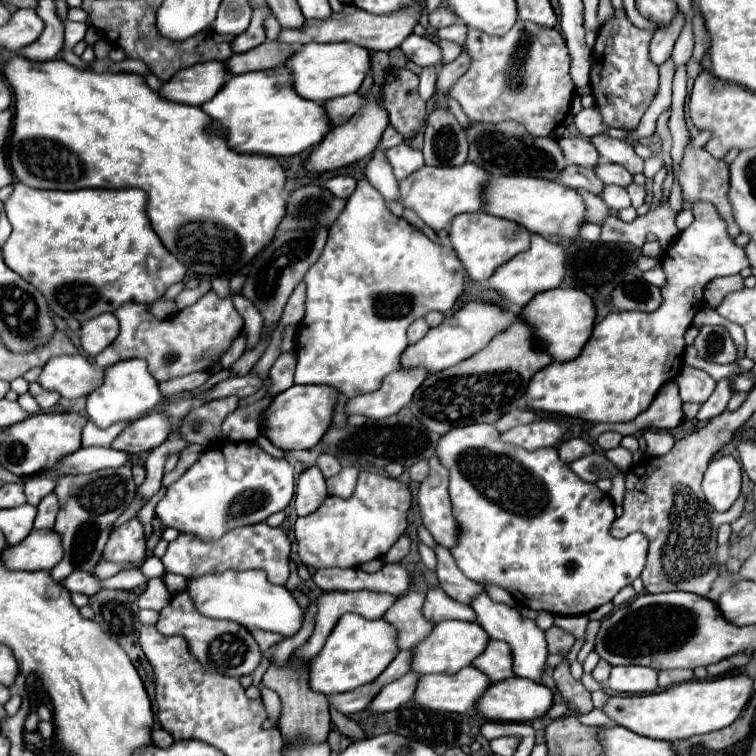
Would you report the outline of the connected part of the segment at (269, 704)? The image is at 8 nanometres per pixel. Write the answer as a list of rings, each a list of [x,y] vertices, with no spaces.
[[[261,684],[261,686],[259,686],[259,690],[261,690],[261,698],[263,698],[263,702],[265,702],[265,708],[267,708],[269,718],[277,720],[277,718],[279,718],[279,710],[281,710],[279,696],[277,696],[273,690],[269,690],[265,684]]]

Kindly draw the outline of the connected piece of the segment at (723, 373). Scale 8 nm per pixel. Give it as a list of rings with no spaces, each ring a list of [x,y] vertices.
[[[687,346],[683,355],[683,361],[685,365],[694,365],[702,370],[705,370],[714,380],[719,380],[724,377],[729,377],[732,374],[737,376],[747,375],[750,371],[741,371],[737,363],[728,365],[718,365],[709,360],[705,360],[697,356],[696,352],[690,352],[690,346]]]

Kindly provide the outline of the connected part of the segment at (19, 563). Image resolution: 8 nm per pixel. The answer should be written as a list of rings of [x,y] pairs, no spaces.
[[[33,530],[21,544],[7,546],[1,560],[9,570],[51,570],[61,560],[61,540],[53,530]]]

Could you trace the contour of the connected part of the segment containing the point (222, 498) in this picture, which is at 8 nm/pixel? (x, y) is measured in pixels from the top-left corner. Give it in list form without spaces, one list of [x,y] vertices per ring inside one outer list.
[[[223,442],[207,448],[201,458],[167,488],[155,512],[165,526],[201,538],[219,538],[229,528],[257,524],[287,508],[295,492],[295,472],[289,460],[271,458],[257,442]]]

